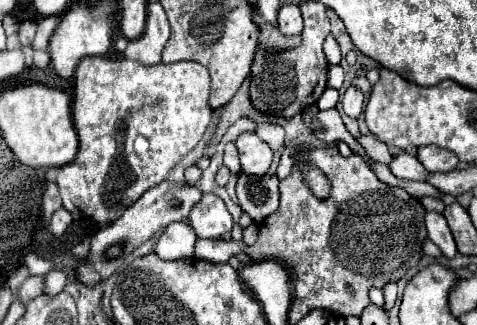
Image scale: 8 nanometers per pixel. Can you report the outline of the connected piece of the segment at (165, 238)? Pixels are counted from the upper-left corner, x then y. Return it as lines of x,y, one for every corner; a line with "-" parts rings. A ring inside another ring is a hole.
174,222
164,228
154,246
154,254
162,260
184,260
194,256
196,234
188,222

